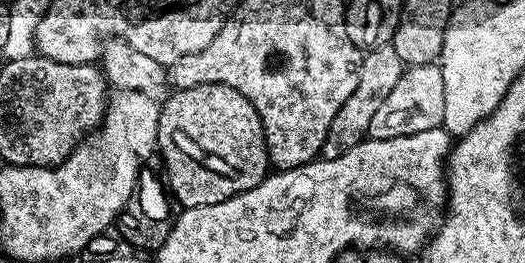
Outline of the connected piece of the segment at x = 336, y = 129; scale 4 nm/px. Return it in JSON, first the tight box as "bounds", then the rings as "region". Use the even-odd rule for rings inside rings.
{"bounds":[322,44,403,158],"region":[[[392,44],[377,46],[363,53],[362,63],[358,69],[360,80],[356,80],[356,89],[352,92],[352,96],[344,100],[344,105],[340,108],[340,112],[336,112],[328,128],[328,136],[322,145],[322,158],[344,156],[348,148],[356,148],[356,144],[366,141],[370,133],[370,125],[377,110],[380,109],[380,104],[384,104],[384,99],[392,93],[392,88],[396,88],[403,69],[400,55],[396,53],[396,48]]]}

